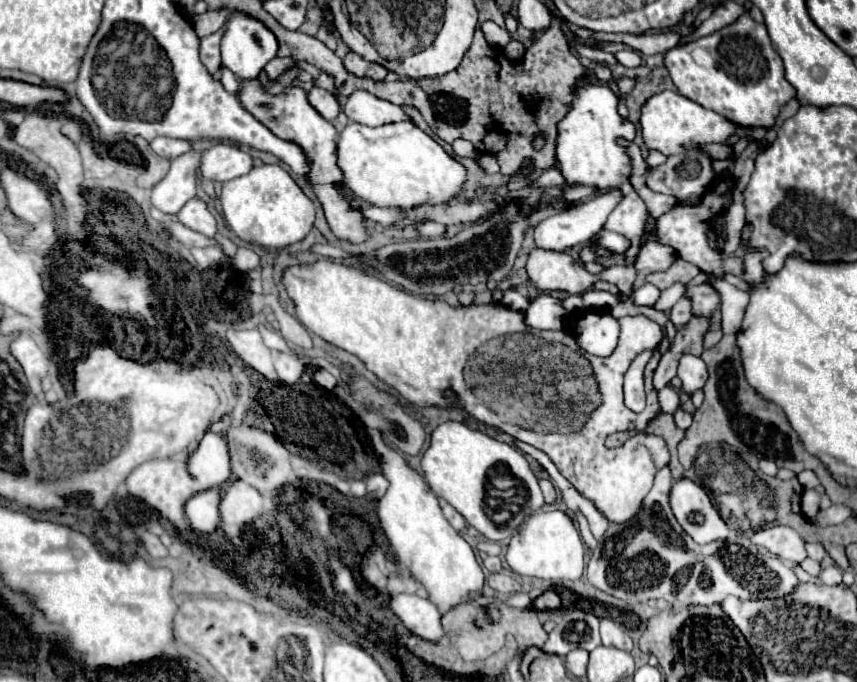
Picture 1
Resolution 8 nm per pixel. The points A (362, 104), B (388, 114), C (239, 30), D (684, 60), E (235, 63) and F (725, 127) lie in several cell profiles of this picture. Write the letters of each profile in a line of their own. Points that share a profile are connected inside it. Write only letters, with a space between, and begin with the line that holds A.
A B
C E
D
F

